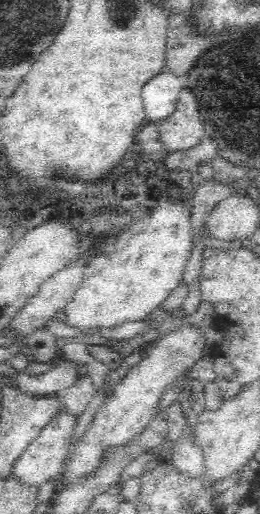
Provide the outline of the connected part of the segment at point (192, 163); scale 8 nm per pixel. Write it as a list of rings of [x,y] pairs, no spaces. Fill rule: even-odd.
[[[204,136],[198,145],[193,145],[190,149],[165,153],[164,161],[168,163],[168,168],[179,170],[195,170],[202,164],[209,162],[219,152],[216,141],[208,136]]]

